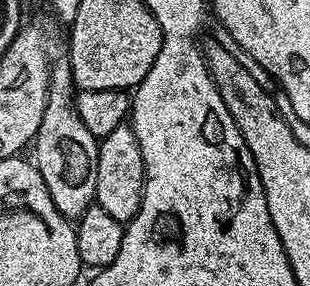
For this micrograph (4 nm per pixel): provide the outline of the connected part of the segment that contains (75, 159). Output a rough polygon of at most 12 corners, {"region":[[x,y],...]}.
{"region":[[68,59],[50,65],[33,165],[70,220],[94,205],[99,140]]}

